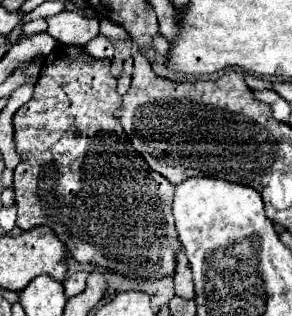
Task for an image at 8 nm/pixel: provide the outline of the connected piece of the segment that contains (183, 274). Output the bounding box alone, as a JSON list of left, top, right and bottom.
[174,247,194,299]

